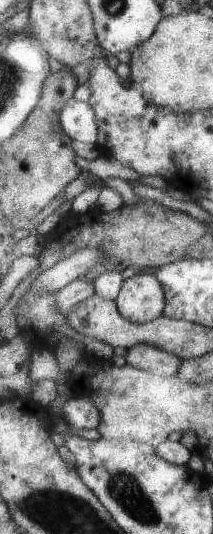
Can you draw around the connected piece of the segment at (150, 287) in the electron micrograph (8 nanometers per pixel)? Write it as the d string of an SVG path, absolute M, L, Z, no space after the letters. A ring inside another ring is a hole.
M156 273L136 274L123 282L121 293L116 297L119 311L133 323L153 321L165 314L166 295L165 286L158 280Z

